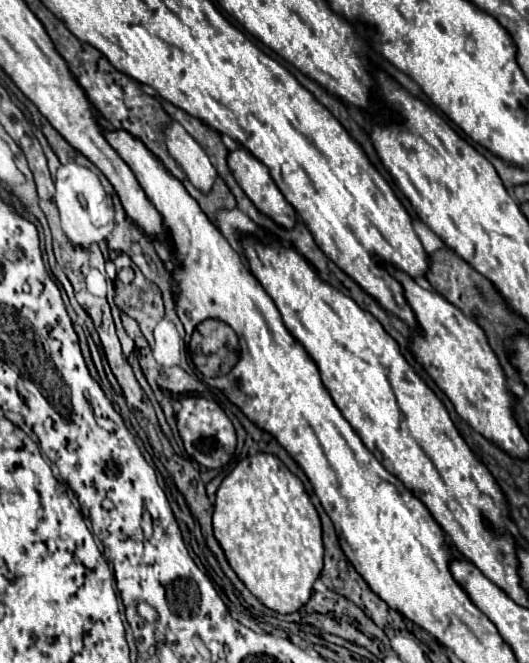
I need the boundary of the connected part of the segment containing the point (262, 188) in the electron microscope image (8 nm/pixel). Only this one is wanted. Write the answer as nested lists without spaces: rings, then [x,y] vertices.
[[[238,147],[228,155],[228,167],[260,213],[268,215],[276,225],[284,229],[294,229],[296,211],[272,181],[266,165],[262,165],[244,147]]]

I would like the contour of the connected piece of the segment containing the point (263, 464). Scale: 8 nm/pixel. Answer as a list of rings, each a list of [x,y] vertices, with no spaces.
[[[268,453],[242,459],[222,481],[216,491],[214,505],[214,535],[222,545],[230,567],[240,581],[256,595],[268,609],[276,613],[294,613],[308,603],[314,581],[322,571],[322,525],[320,517],[302,485],[302,481],[288,471],[288,467]]]

